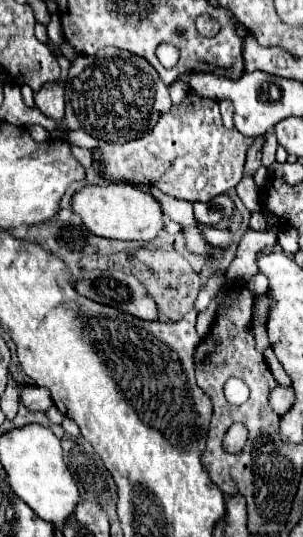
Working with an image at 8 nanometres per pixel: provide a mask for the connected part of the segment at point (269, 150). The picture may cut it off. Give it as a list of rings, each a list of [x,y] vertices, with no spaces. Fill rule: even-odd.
[[[268,131],[266,137],[264,137],[264,145],[262,145],[262,165],[264,165],[264,167],[268,167],[268,165],[274,163],[276,147],[278,147],[276,135],[274,135],[274,131]]]

